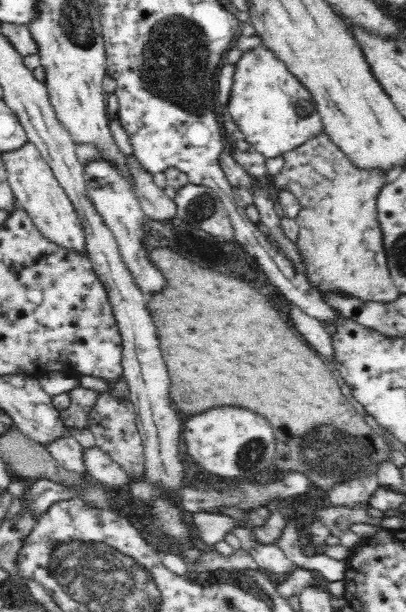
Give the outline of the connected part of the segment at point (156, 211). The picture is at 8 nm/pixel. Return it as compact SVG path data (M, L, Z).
M128 158L128 163L135 178L134 192L145 217L153 222L167 222L178 218L176 202L154 184L152 174L143 170L136 158Z

